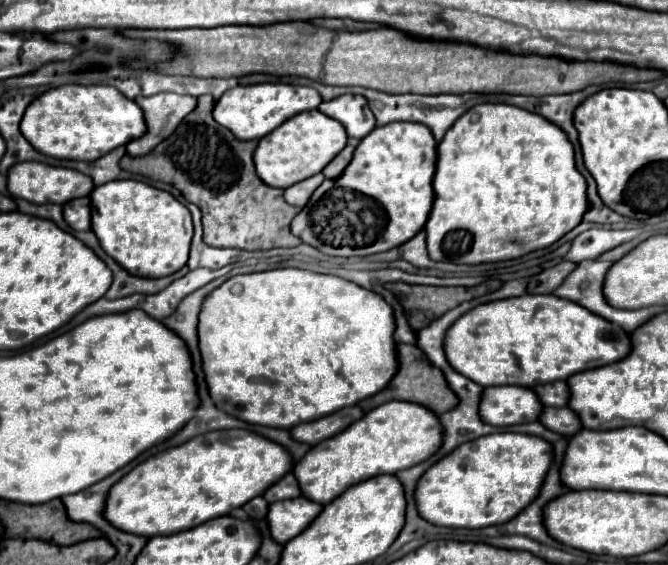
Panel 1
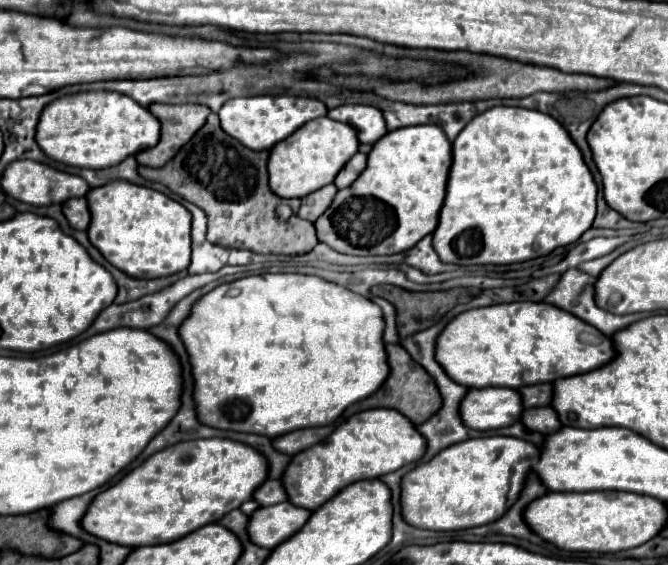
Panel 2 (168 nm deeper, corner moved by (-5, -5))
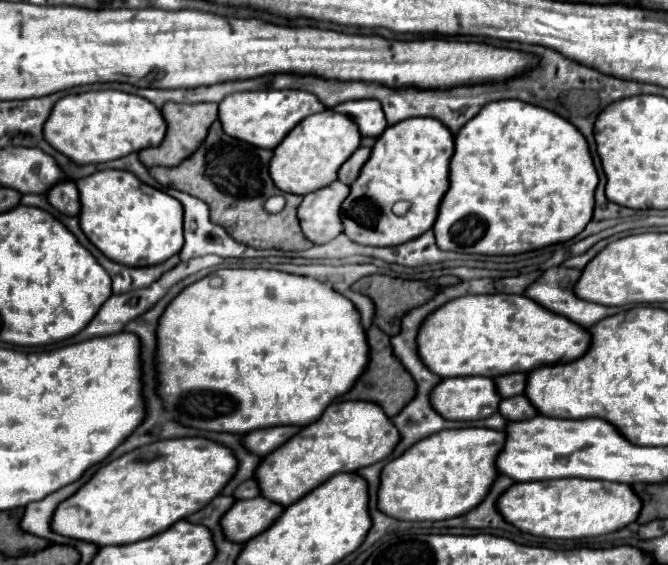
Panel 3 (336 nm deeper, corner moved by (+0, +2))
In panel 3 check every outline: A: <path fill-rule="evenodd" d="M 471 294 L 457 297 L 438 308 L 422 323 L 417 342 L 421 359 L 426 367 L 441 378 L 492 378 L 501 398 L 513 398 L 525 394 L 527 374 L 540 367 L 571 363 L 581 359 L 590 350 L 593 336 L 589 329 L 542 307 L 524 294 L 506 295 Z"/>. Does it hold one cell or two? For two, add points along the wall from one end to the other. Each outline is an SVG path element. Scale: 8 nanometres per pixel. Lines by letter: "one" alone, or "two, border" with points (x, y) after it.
A: two, border (526, 374), (508, 373), (493, 379)

